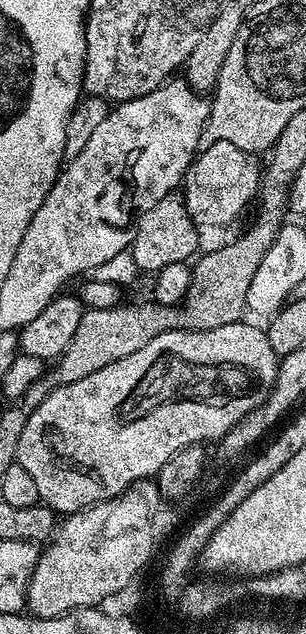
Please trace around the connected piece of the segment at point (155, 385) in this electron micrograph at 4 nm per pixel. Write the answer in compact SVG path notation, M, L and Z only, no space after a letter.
M243 319L236 323L228 323L228 327L216 327L212 331L177 329L168 331L164 335L156 335L156 339L152 339L152 343L148 343L145 347L140 347L140 351L127 355L124 359L116 359L116 363L108 363L108 367L100 367L100 371L92 371L92 375L84 375L84 379L76 379L76 383L56 386L36 408L29 412L18 444L16 464L24 467L24 471L28 471L28 476L36 482L39 502L54 510L55 514L69 515L101 501L118 497L137 485L139 481L157 478L160 467L164 467L164 463L168 463L168 459L172 459L172 455L176 455L176 451L184 447L207 443L206 441L221 442L226 433L232 431L232 427L236 427L236 423L244 420L254 409L260 408L274 389L278 378L280 359L272 351L272 343L268 343L265 328L257 329L256 326L249 325L248 321Z

